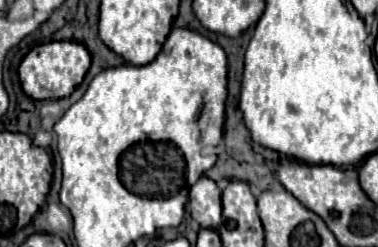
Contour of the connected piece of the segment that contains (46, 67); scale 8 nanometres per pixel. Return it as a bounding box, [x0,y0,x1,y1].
[18,42,90,100]

